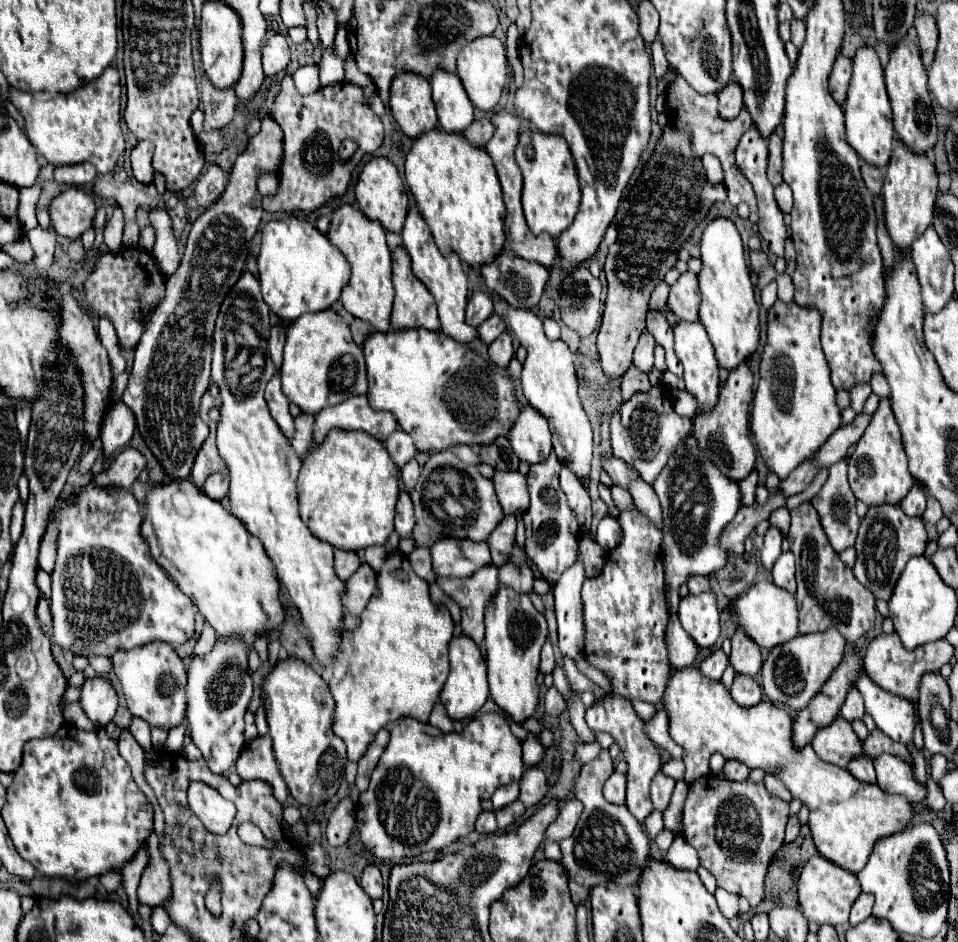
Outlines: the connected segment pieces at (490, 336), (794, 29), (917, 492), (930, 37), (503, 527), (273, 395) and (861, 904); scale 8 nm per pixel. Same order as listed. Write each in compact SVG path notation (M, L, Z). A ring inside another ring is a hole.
M491 314L479 328L477 328L477 338L485 344L491 344L499 334L505 332L505 322L499 314Z
M793 20L793 24L791 24L791 42L797 48L801 48L803 46L803 40L805 40L805 22Z
M915 484L913 488L911 488L911 492L907 494L907 498L903 498L903 502L901 502L901 508L903 508L903 512L907 514L907 516L917 516L917 518L923 518L923 512L925 512L925 494L923 494L923 490Z
M917 16L915 18L915 28L917 28L917 40L919 40L919 52L923 66L929 68L935 48L937 48L937 24L933 16Z
M505 516L501 524L495 528L495 532L489 536L487 542L489 542L495 566L501 566L511 558L511 550L515 544L515 526L517 526L515 518Z
M275 374L273 380L267 384L265 400L267 400L271 416L279 424L281 432L287 438L291 438L293 436L293 416L289 414L289 400L287 400L287 396L283 396L283 392L281 392L281 378L279 378L279 374Z
M861 892L859 898L855 900L853 908L851 908L851 916L849 916L849 924L859 924L861 920L871 916L871 908L873 908L873 896Z

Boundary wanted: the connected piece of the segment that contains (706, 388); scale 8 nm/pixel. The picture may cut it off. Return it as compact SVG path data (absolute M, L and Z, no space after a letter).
M679 320L673 334L675 334L675 354L681 360L681 364L685 366L685 374L683 374L685 390L691 396L695 396L695 400L697 400L695 416L701 412L709 412L719 400L719 366L715 360L715 352L711 348L711 340L701 322Z

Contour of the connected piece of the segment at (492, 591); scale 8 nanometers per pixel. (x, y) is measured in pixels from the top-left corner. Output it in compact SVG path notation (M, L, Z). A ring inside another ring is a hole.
M489 564L469 578L439 578L439 588L461 606L463 634L477 644L485 638L485 608L497 594L497 568Z

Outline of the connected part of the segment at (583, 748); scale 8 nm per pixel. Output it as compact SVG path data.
M579 744L577 754L579 754L581 762L591 762L597 758L597 744Z

